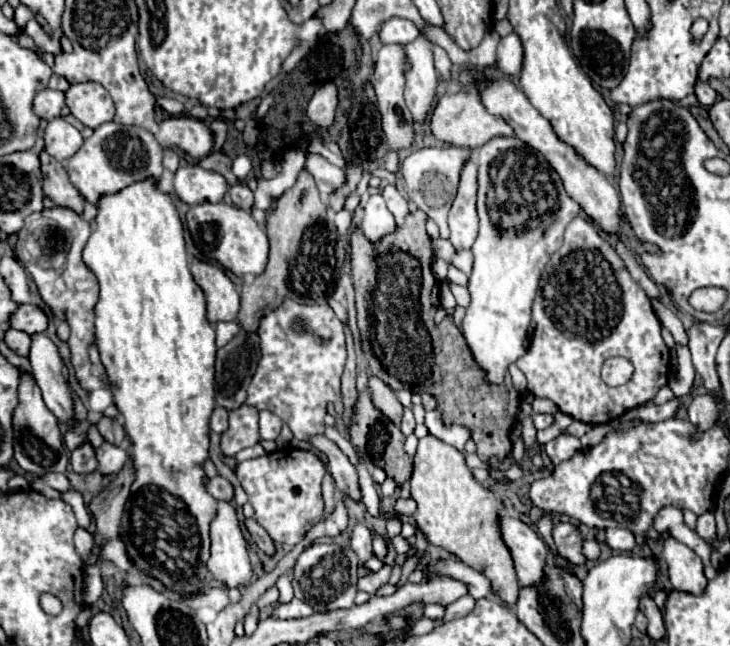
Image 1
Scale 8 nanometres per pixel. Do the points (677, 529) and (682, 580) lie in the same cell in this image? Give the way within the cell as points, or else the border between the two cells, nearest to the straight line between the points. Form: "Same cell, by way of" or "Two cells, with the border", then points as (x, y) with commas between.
Two cells, with the border (663, 537), (671, 535), (673, 538), (683, 542), (684, 545), (691, 548), (701, 558), (704, 566)

